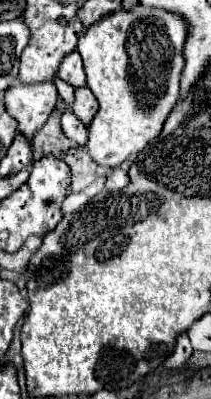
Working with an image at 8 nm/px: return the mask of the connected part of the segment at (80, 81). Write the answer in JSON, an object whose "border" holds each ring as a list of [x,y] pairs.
{"border":[[[74,51],[72,55],[68,55],[68,59],[64,59],[64,63],[60,65],[58,77],[62,81],[70,83],[74,89],[86,87],[86,73],[84,73],[82,59],[80,59],[80,53],[78,51]]]}

